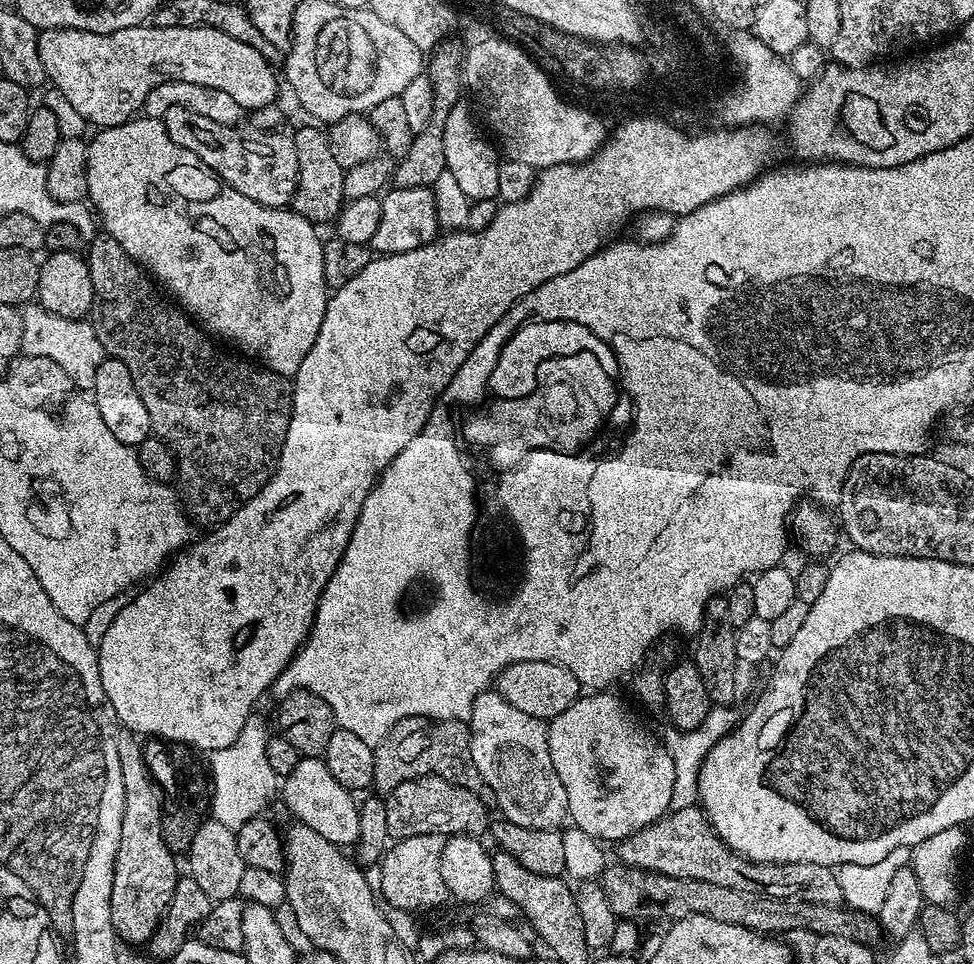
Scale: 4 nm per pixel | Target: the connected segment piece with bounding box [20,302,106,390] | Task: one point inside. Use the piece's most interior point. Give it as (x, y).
(72, 343)

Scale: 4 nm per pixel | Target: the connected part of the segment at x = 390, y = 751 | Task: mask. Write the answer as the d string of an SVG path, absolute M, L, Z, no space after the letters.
M411 716L405 720L398 721L386 734L386 738L375 745L374 751L374 778L372 783L375 791L380 794L387 794L407 780L413 780L419 776L437 776L443 780L454 782L470 794L478 794L478 798L489 806L495 805L494 790L478 774L478 766L474 766L474 758L470 754L470 738L472 737L471 727L463 720L430 720L426 716Z

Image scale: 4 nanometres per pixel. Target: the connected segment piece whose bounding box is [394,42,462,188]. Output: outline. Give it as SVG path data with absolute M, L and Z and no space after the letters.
M452 42L439 45L427 57L426 75L432 83L434 94L434 110L430 114L430 122L422 126L422 130L415 133L410 142L410 150L405 156L395 161L394 184L398 188L426 188L432 186L435 179L446 171L446 142L444 141L444 127L446 118L452 108L461 103L460 90L462 91L462 52Z

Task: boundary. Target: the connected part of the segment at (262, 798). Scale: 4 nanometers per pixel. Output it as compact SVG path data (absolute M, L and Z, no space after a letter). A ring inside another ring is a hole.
M253 714L248 717L246 726L238 734L238 738L230 746L211 753L210 764L210 812L215 819L227 821L236 816L237 825L244 824L253 816L259 816L265 810L268 799L272 796L272 787L277 787L278 778L270 770L270 762L266 762L266 746L270 729Z

